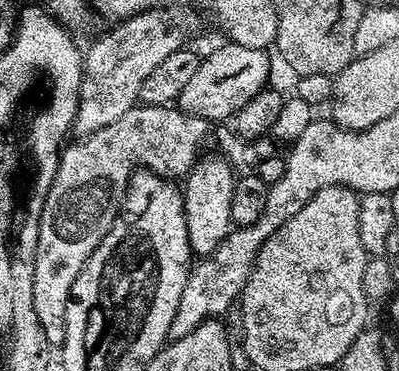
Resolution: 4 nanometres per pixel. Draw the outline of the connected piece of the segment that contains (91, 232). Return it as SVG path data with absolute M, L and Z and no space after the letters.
M135 105L118 121L92 135L77 138L73 147L63 148L58 173L42 209L38 253L34 261L34 313L38 313L38 325L42 325L47 343L60 345L64 342L68 295L78 273L119 215L132 172L147 169L173 181L187 176L205 150L208 127L209 120L185 114L176 105Z

